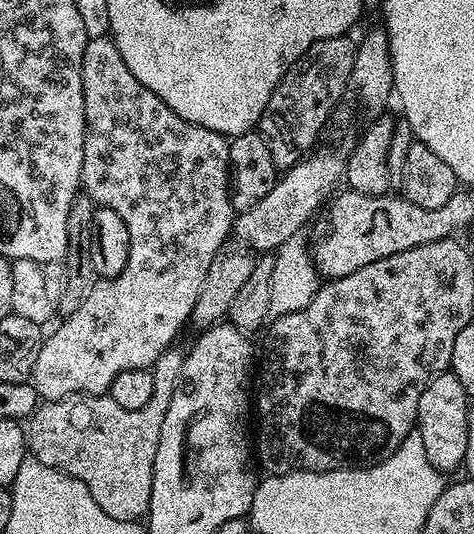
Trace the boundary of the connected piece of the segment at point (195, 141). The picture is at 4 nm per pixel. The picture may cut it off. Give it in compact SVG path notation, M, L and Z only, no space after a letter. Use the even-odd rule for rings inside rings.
M109 35L89 38L83 49L83 105L85 106L85 140L83 141L81 185L84 194L88 195L97 207L115 209L115 213L119 213L119 217L123 217L127 229L133 233L131 253L127 257L127 265L123 269L123 273L119 273L114 279L98 278L91 293L87 293L87 297L75 309L75 313L64 316L60 320L62 323L50 335L48 332L44 336L39 349L39 358L35 360L31 382L38 396L45 401L62 399L68 395L103 395L108 392L111 381L115 381L115 377L119 377L119 373L123 373L127 369L152 368L160 355L174 346L173 338L184 327L187 327L191 317L191 309L195 309L195 301L199 301L199 293L203 289L207 269L211 269L211 261L215 261L217 256L222 254L223 248L226 246L226 244L224 245L225 238L230 238L235 218L231 198L229 139L203 125L195 125L191 121L179 117L179 113L175 113L155 93L151 93L151 89L147 89L147 85L140 83L135 77L135 73L129 71L127 61L123 61L123 53L119 53L119 49L113 44Z

